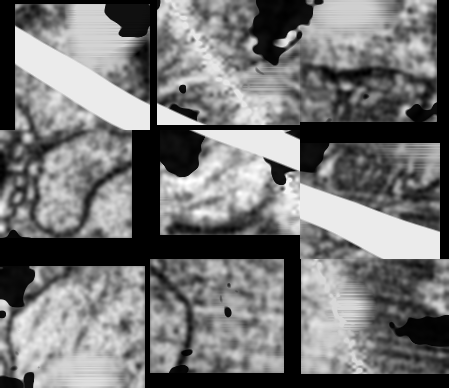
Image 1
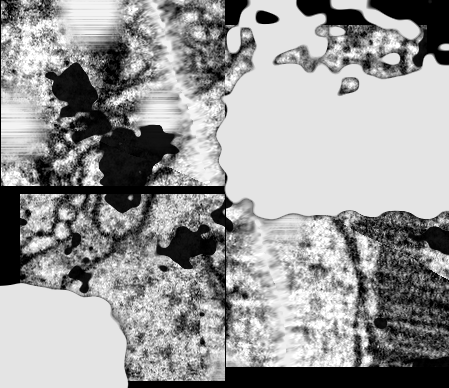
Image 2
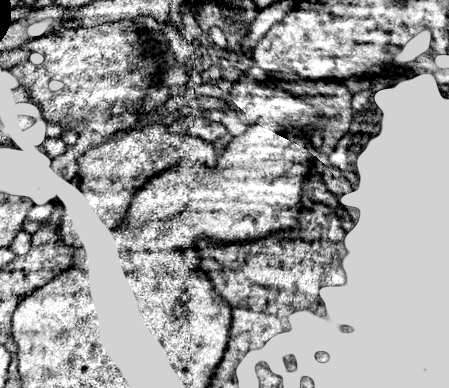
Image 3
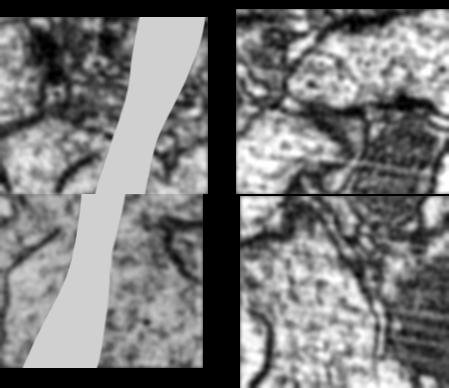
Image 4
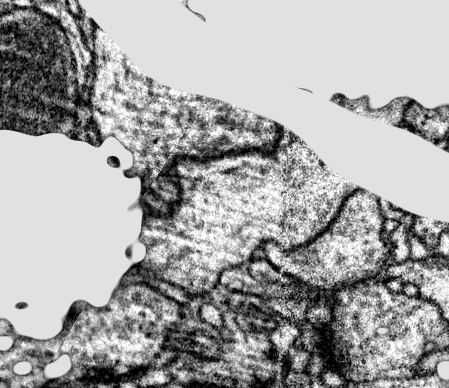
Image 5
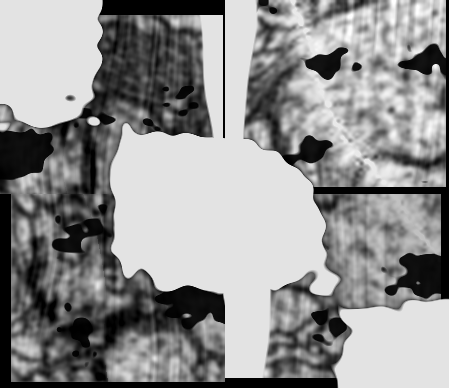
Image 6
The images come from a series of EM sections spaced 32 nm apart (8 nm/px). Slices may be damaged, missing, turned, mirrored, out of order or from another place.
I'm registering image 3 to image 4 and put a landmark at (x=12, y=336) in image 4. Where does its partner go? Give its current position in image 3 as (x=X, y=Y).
(x=34, y=386)

